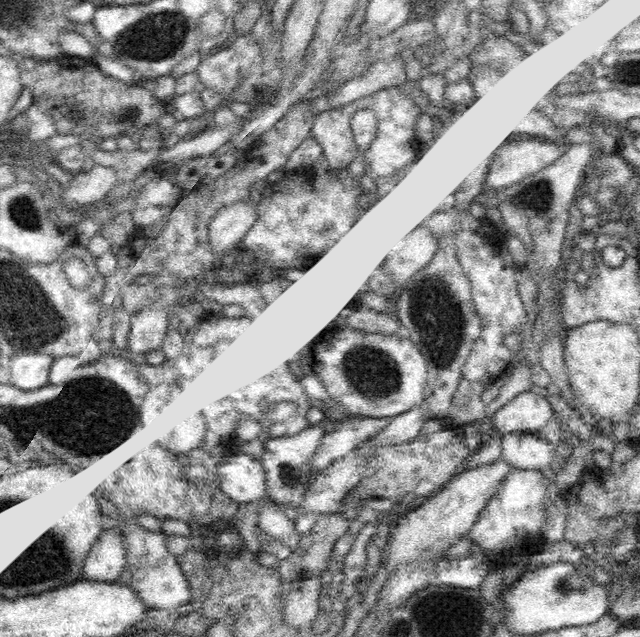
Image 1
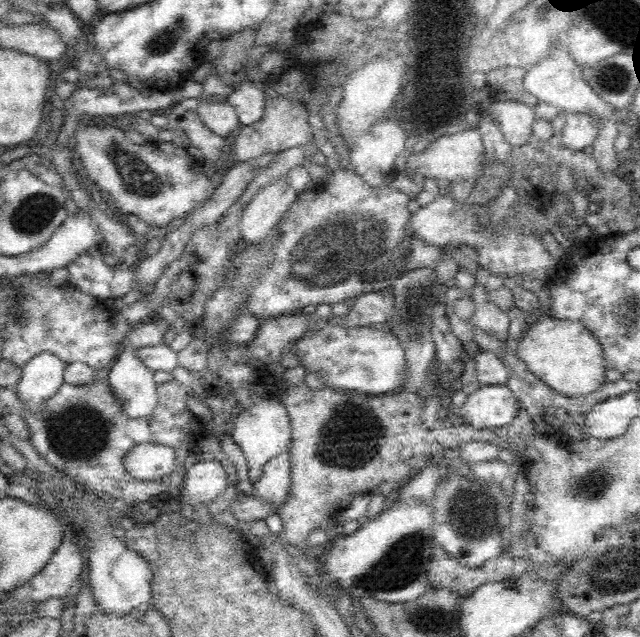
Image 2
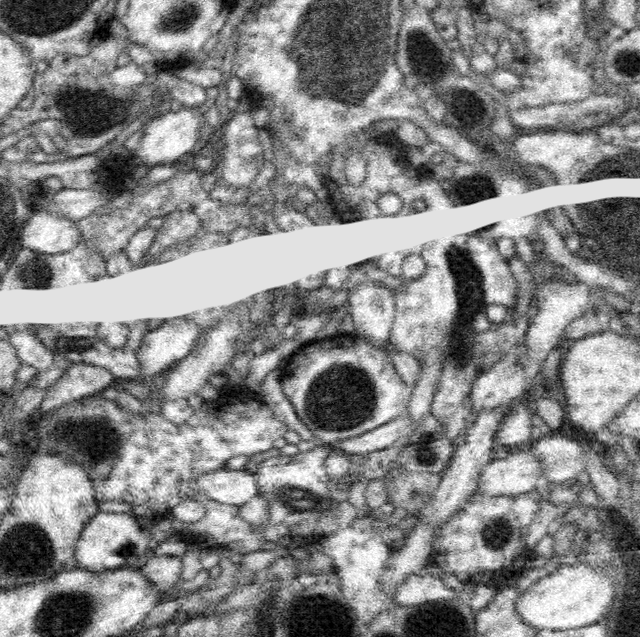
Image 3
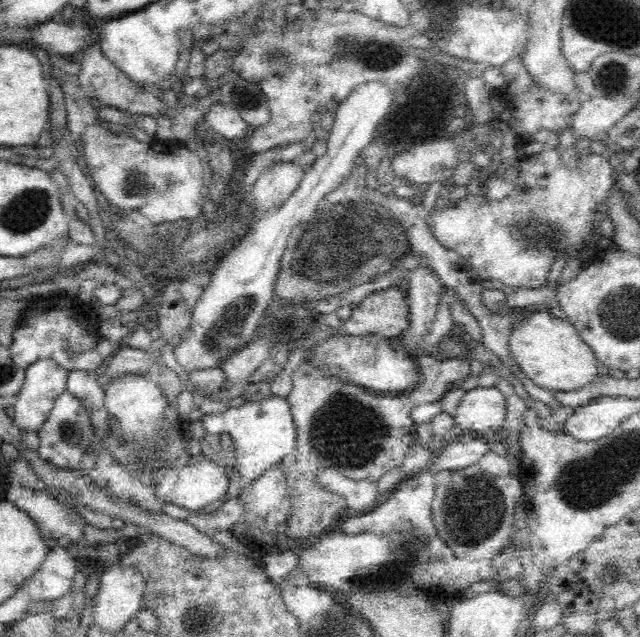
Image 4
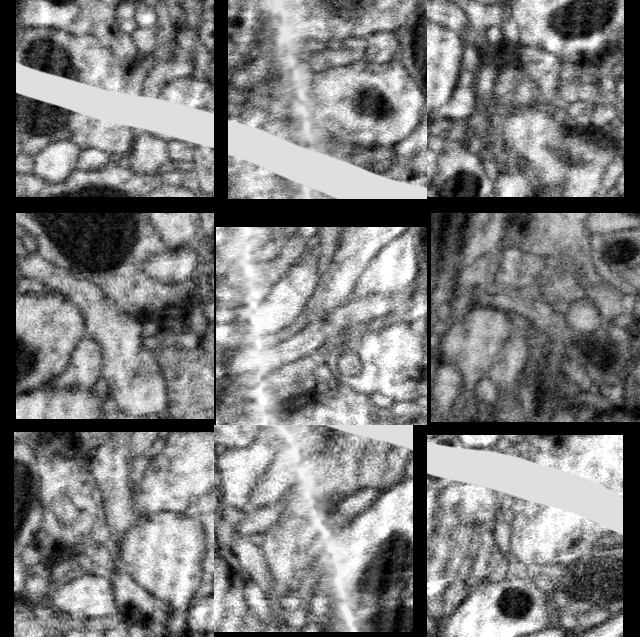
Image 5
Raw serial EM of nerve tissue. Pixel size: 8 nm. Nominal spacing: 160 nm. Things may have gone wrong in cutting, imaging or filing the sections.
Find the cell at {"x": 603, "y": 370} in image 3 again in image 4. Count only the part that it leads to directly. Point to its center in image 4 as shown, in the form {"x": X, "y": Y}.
{"x": 548, "y": 351}

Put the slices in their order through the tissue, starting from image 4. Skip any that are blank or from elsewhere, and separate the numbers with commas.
4, 2, 5, 1, 3

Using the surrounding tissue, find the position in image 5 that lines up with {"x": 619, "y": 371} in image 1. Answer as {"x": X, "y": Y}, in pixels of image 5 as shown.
{"x": 191, "y": 563}

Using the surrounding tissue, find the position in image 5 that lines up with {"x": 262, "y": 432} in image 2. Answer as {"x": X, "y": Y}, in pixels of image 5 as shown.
{"x": 244, "y": 456}

